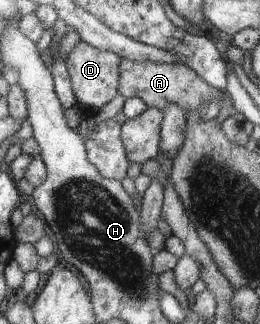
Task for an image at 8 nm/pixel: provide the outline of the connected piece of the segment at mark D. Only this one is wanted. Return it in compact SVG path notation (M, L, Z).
M81 41L72 52L68 54L68 57L65 58L65 66L69 73L69 80L72 83L71 86L73 87L77 103L87 106L90 112L98 111L100 108L110 103L118 93L119 65L121 60L122 59L118 54L96 49Z

